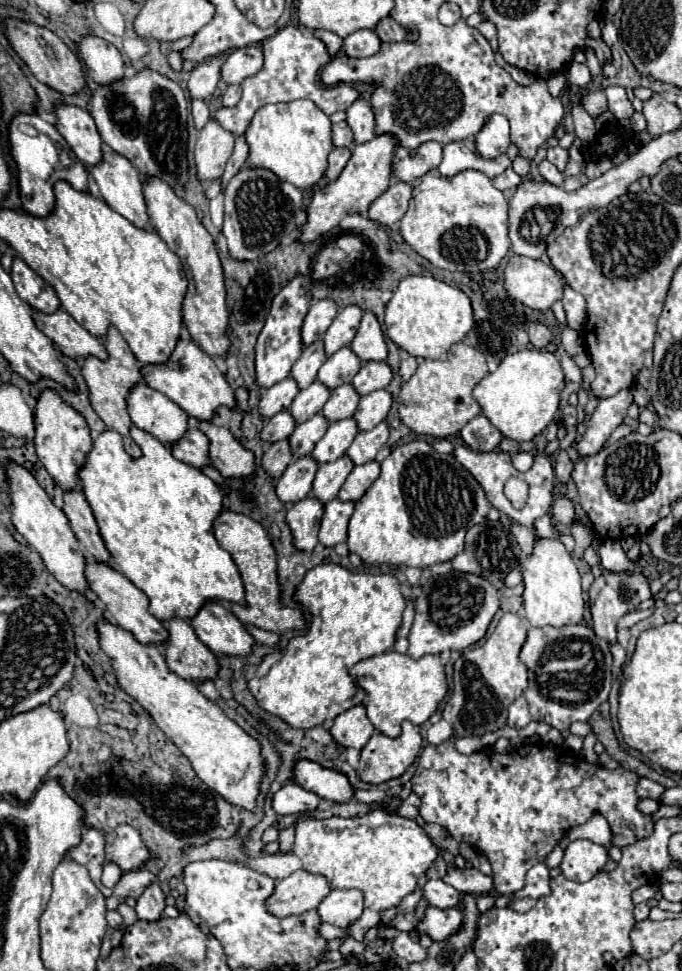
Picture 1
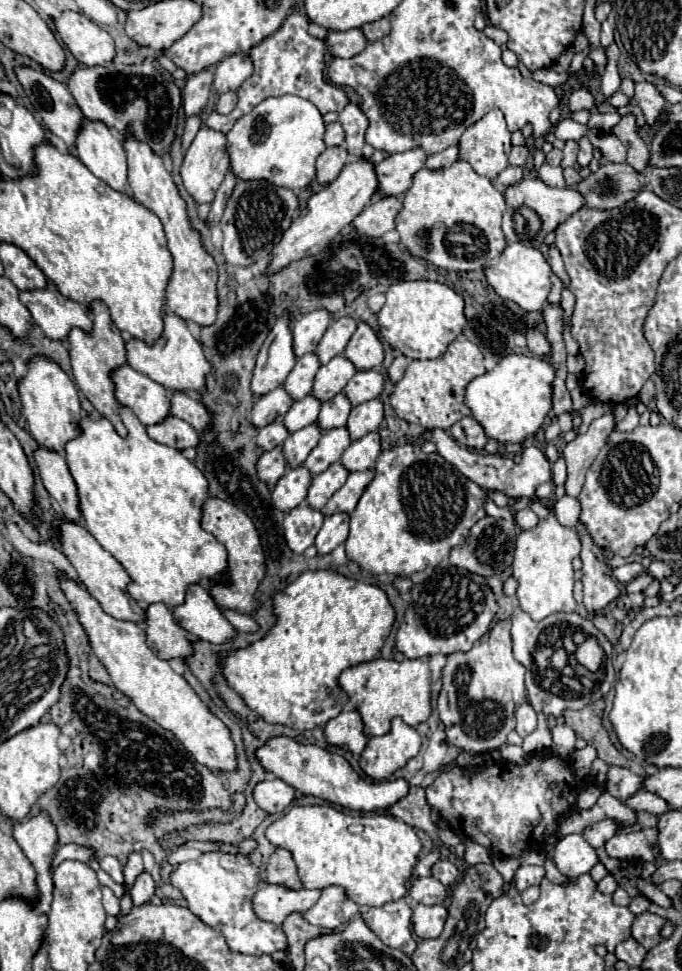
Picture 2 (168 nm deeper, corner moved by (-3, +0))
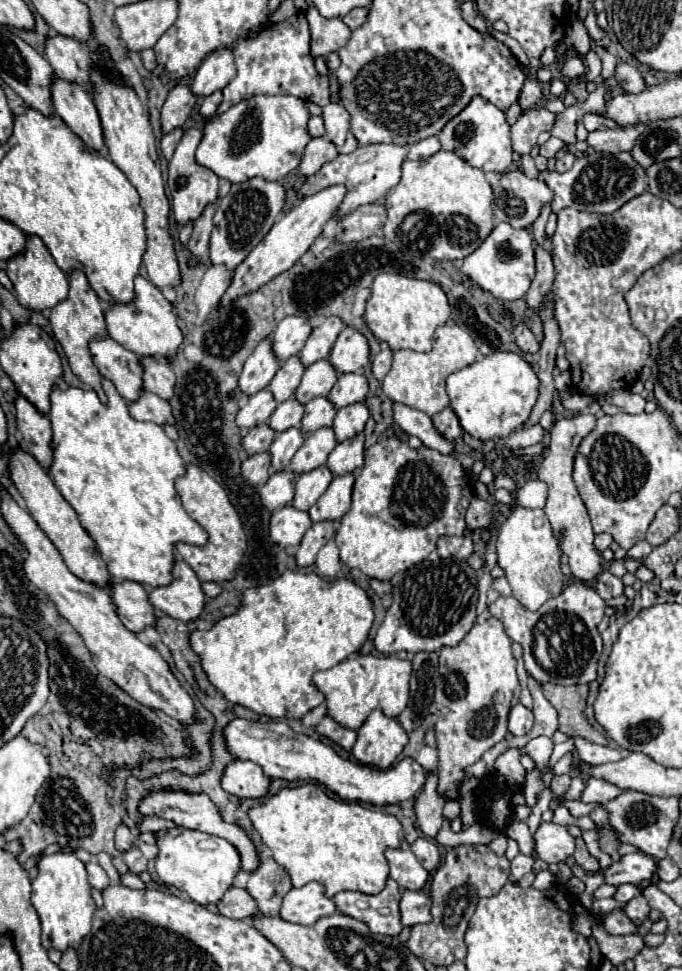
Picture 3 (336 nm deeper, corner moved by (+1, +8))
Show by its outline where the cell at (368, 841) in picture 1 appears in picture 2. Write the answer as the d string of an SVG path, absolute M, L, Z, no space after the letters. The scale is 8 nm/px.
M328 804L292 806L282 818L278 818L266 828L266 838L276 848L284 848L292 854L304 888L322 890L328 886L342 886L346 890L346 896L362 908L382 906L386 902L394 902L402 898L406 894L406 882L412 876L412 868L416 864L418 852L422 850L422 842L416 836L414 828L402 820L384 814L346 814Z

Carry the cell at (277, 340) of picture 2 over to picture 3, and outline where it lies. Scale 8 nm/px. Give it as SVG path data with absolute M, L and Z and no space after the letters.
M264 338L244 364L244 370L240 374L240 390L246 396L260 392L270 384L278 368L280 362L274 358L274 350L270 350L270 338Z

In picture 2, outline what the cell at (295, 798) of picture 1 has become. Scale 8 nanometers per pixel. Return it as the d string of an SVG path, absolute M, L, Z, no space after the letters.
M276 778L276 780L258 782L252 790L252 796L254 796L254 802L262 810L266 810L268 814L274 814L274 812L282 812L286 806L290 806L298 794L292 786L288 786L280 778Z

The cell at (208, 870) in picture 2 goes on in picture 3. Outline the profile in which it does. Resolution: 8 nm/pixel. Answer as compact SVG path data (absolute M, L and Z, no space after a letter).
M174 828L160 830L158 834L158 858L156 858L156 874L166 886L176 886L186 892L194 902L208 906L218 904L222 894L234 886L236 876L240 874L240 854L234 844L224 838L210 836L198 830Z

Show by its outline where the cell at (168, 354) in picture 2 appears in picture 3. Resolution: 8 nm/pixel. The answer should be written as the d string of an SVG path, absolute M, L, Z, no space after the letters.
M136 276L136 300L132 304L108 306L106 326L108 326L108 336L126 350L134 352L136 356L150 354L154 358L166 358L170 362L180 344L184 342L184 332L178 326L178 316L172 304L162 296L160 288L156 288L144 276Z

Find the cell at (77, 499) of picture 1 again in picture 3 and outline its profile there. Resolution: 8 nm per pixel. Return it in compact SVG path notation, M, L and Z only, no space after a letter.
M16 398L16 424L22 434L20 446L32 454L44 470L50 470L50 434L52 426L48 416L40 414L26 398Z

